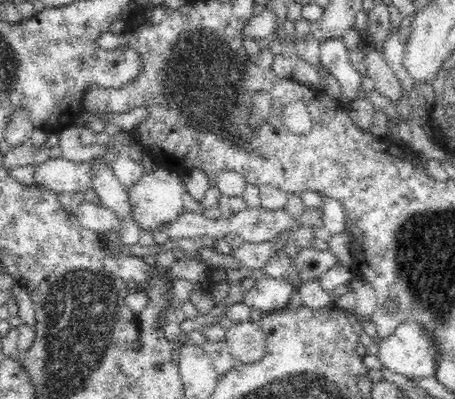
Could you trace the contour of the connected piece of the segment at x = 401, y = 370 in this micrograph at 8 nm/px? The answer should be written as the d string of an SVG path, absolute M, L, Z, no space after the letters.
M410 320L385 340L377 340L382 366L407 378L431 377L436 372L437 344L421 322Z

